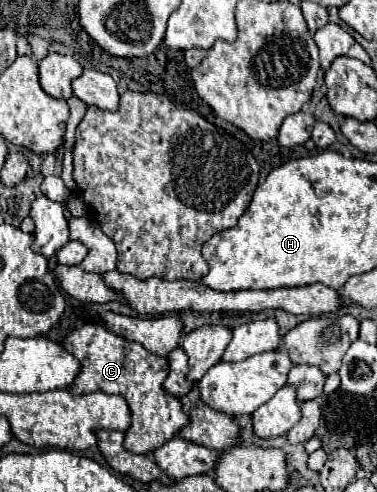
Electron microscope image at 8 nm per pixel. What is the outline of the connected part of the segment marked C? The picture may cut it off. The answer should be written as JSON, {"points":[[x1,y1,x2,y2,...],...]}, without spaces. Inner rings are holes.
{"points":[[85,324,81,328,71,330,63,340,61,346,73,354,81,370,69,390,73,394,91,394,91,392,105,392,105,394,119,394,127,400,131,410,131,426,125,430,123,448,133,454,149,454,159,444,171,440,183,424,187,424,187,416,181,410,181,404,175,396,165,394,161,382,167,376,167,360,155,356,153,352,145,350,141,344,115,336,101,324]]}

